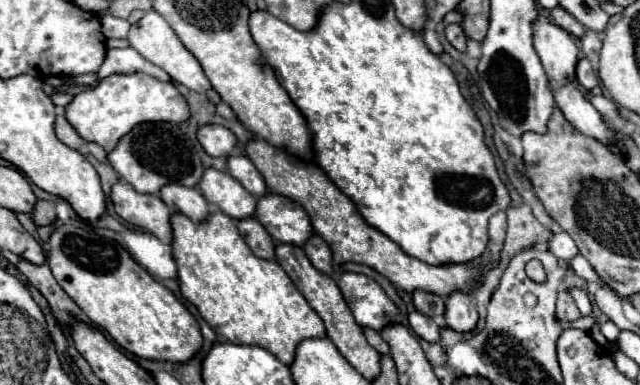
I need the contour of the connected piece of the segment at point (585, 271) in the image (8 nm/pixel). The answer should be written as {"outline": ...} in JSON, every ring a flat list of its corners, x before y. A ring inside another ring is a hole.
{"outline":[[577,255,573,261,571,261,571,267,573,267,573,271,581,277,581,279,585,279,585,281,593,281,593,283,597,283,599,287,607,287,603,281,601,281,601,277,595,273,595,269,589,265,589,261,583,257,583,255]]}

